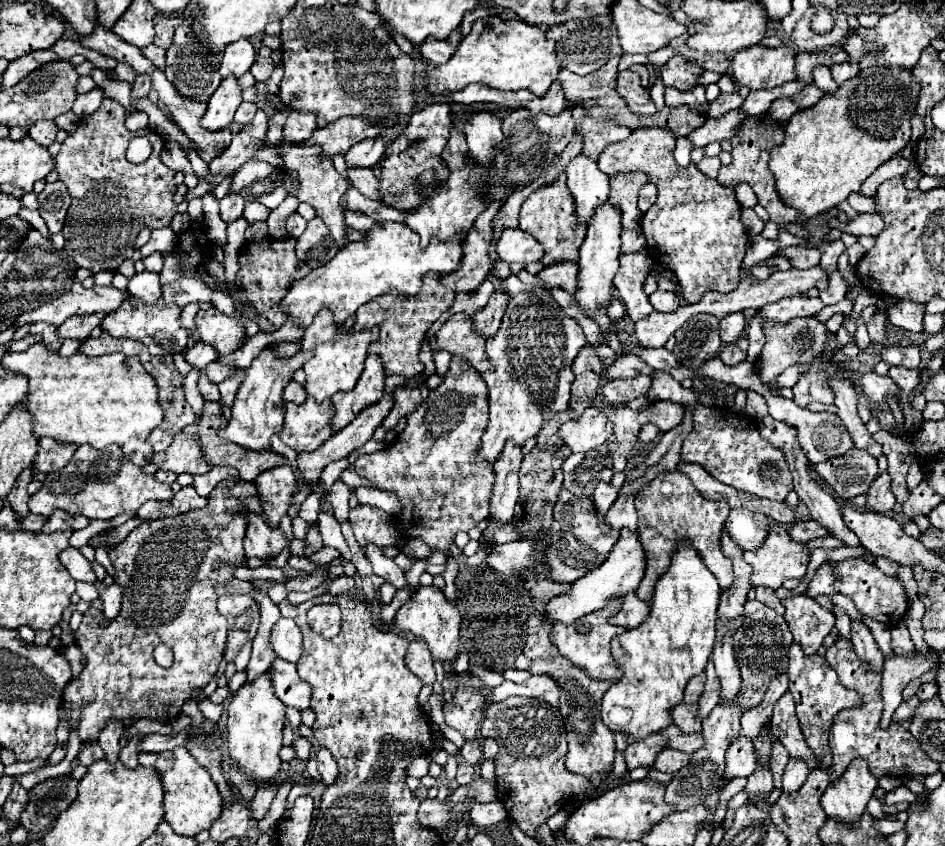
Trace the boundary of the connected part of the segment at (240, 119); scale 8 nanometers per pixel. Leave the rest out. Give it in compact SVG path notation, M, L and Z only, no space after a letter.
M242 102L236 110L236 116L234 116L234 122L238 124L248 124L248 120L252 120L254 112L258 110L258 106L254 102Z

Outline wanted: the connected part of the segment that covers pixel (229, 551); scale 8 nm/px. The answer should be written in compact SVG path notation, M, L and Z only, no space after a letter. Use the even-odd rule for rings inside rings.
M228 480L220 482L208 496L208 504L204 508L140 524L122 544L108 552L114 566L114 582L124 588L120 614L114 620L108 620L108 624L102 624L106 616L96 608L90 608L84 614L80 628L74 632L74 640L86 658L86 664L84 670L66 684L62 698L70 732L76 732L82 738L82 744L88 740L96 742L110 720L122 722L124 726L130 726L140 718L168 722L168 714L170 720L174 720L182 712L182 704L190 698L190 692L194 688L204 688L216 674L228 632L226 618L216 610L216 586L228 586L230 580L234 580L236 568L246 562L242 542L246 536L248 514L264 516L262 500L256 492L234 496L230 484L232 482ZM158 644L166 644L174 652L170 668L156 664L152 652Z

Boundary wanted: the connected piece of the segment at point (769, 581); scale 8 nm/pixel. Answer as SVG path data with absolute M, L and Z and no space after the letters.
M774 524L774 526L770 526L770 532L768 532L764 544L758 550L744 552L744 560L748 564L752 564L752 574L750 574L752 586L766 586L766 588L776 590L782 586L784 578L798 578L798 576L806 574L810 552L806 550L806 544L790 540L786 526Z

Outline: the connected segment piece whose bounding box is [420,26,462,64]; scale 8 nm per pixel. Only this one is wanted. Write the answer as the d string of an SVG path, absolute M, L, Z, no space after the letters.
M458 26L446 40L426 40L420 46L420 56L422 60L428 60L432 64L444 64L444 60L448 60L452 56L452 52L456 52L456 44L460 44L462 40L462 28Z

